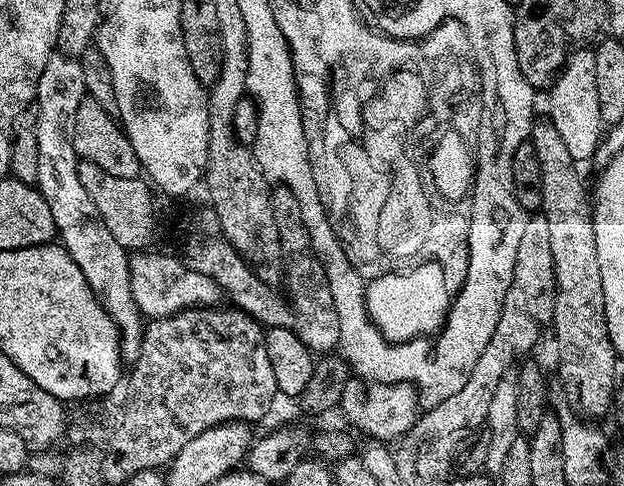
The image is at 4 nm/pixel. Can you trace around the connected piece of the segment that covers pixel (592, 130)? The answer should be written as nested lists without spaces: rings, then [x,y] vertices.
[[[589,47],[577,48],[570,53],[560,71],[555,75],[549,89],[550,123],[560,130],[560,139],[568,145],[572,158],[579,162],[593,161],[594,152],[604,135],[600,118],[600,98],[596,98],[596,58]]]

